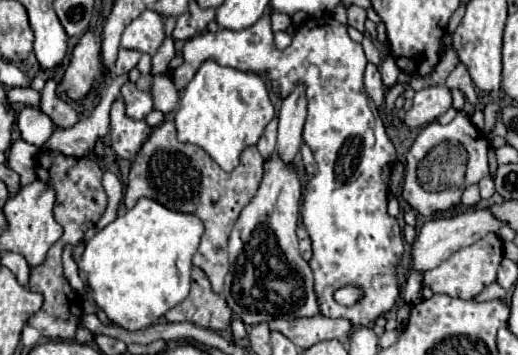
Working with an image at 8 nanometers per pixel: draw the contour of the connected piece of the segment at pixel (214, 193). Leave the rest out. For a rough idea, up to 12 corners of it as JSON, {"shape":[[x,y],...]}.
{"shape":[[153,129],[123,201],[151,197],[205,225],[193,265],[221,293],[229,233],[261,183],[263,157],[243,149],[225,173]]}

